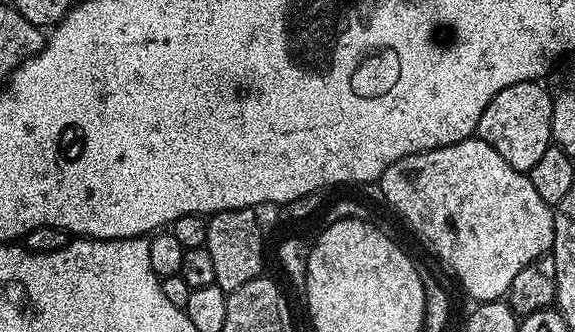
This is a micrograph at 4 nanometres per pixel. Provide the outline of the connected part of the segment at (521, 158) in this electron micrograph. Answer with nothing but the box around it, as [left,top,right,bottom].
[476,80,553,173]

